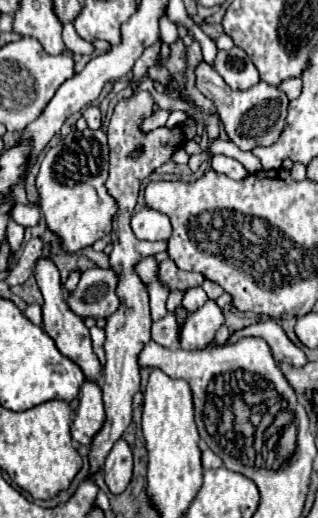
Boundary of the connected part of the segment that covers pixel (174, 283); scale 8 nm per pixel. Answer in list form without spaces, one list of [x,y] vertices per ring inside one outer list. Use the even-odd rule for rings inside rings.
[[[164,260],[164,262],[160,262],[160,280],[164,280],[164,284],[168,284],[170,290],[184,290],[186,292],[194,286],[202,286],[202,282],[206,278],[196,272],[180,270],[172,260]]]

